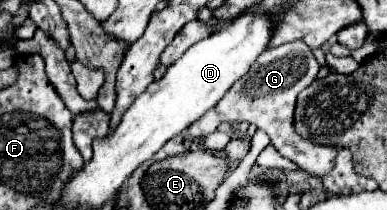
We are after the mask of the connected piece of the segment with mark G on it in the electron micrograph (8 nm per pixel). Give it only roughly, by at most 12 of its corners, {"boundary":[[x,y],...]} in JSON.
{"boundary":[[303,40],[267,50],[187,136],[255,124],[323,176],[337,150],[299,136],[297,94],[319,68]]}

